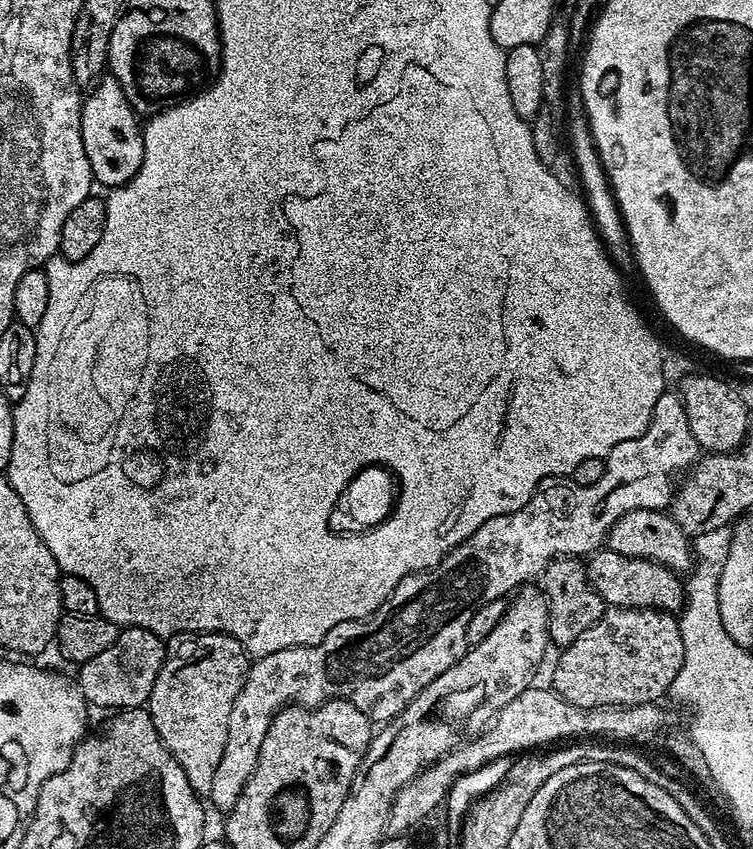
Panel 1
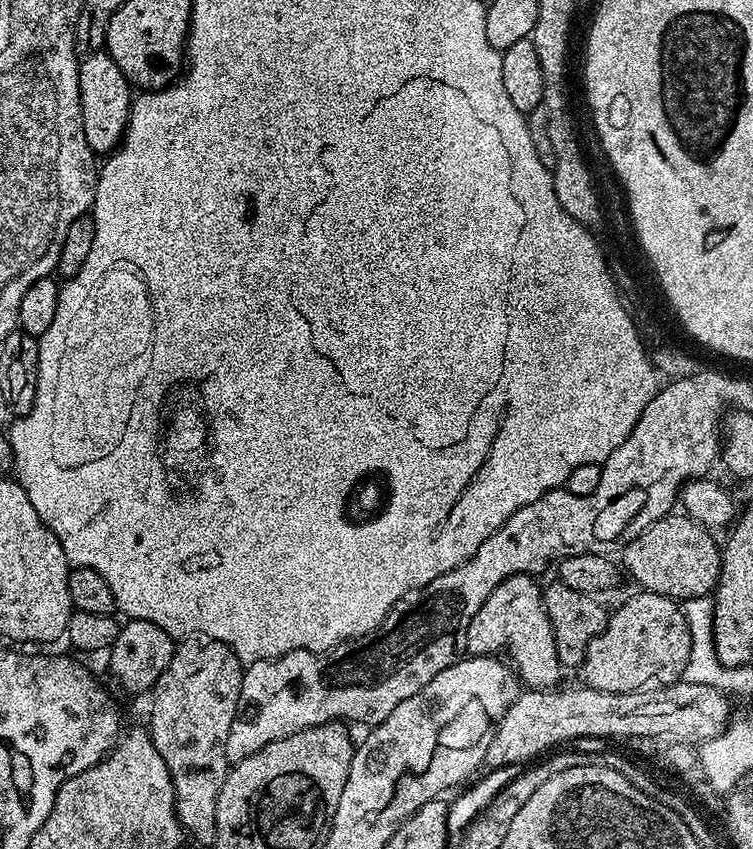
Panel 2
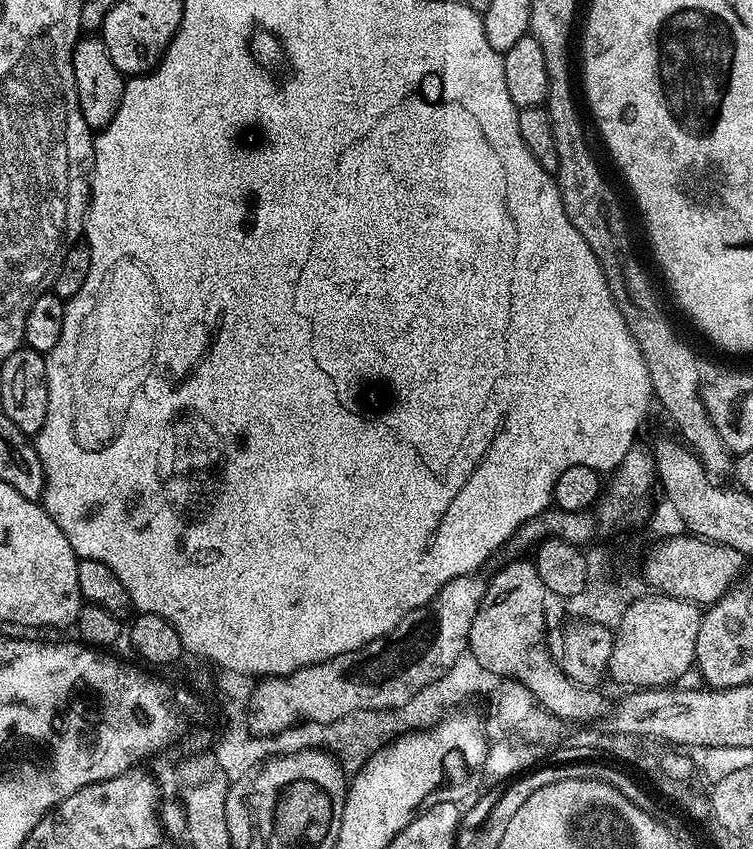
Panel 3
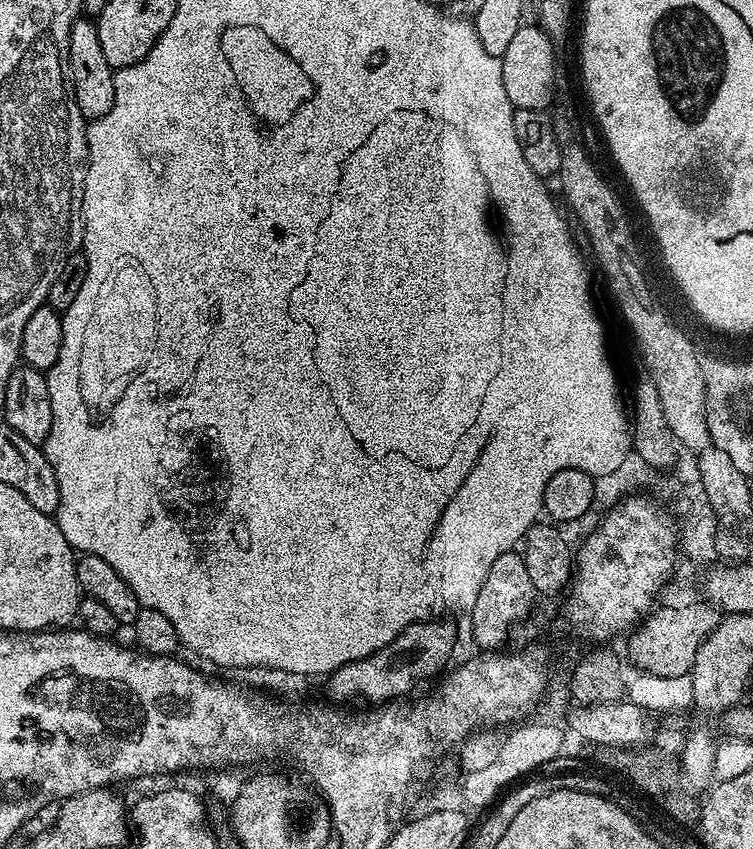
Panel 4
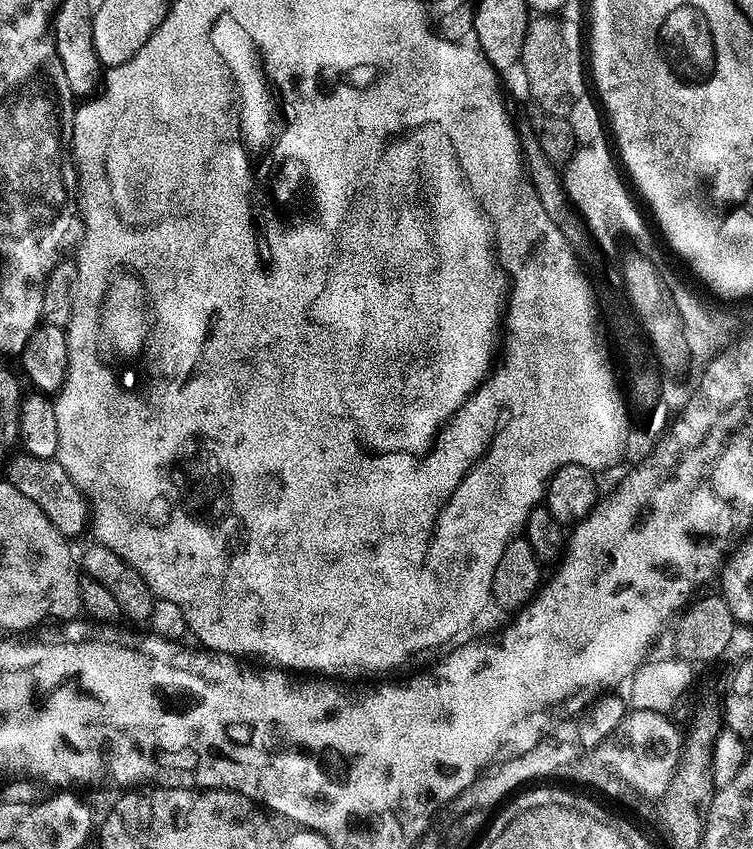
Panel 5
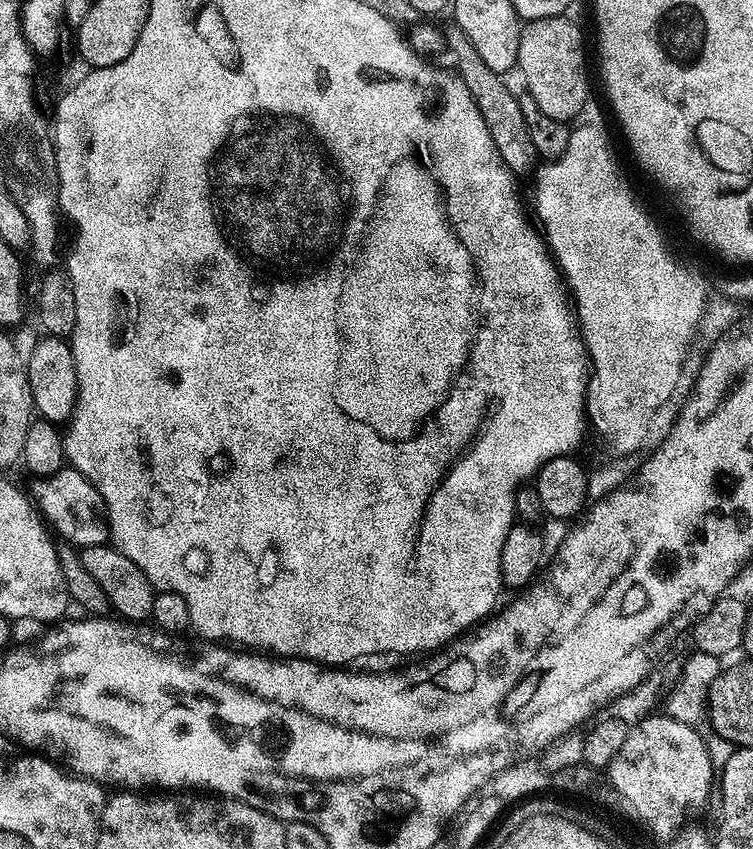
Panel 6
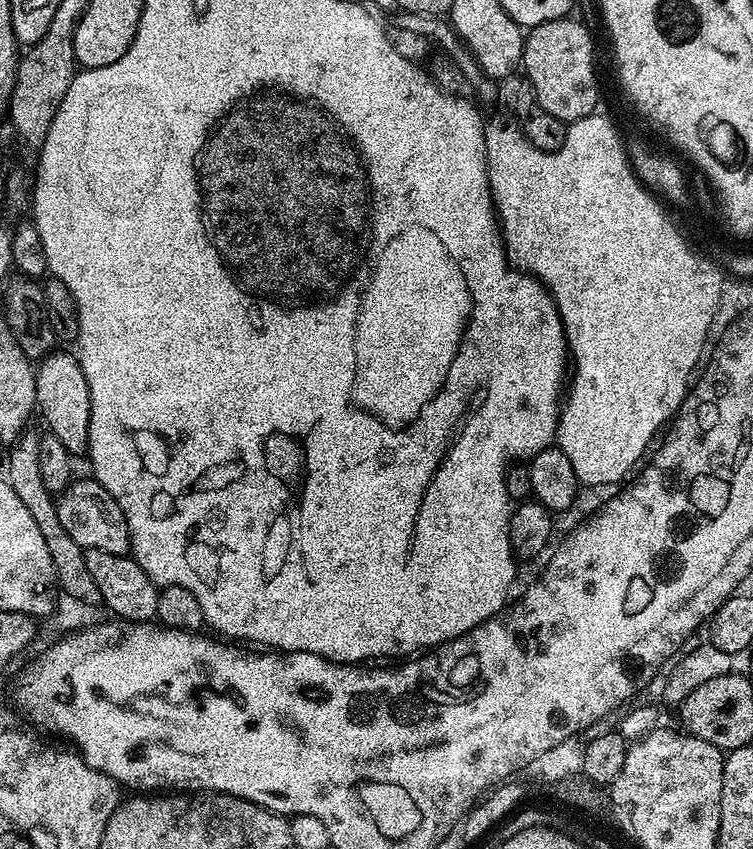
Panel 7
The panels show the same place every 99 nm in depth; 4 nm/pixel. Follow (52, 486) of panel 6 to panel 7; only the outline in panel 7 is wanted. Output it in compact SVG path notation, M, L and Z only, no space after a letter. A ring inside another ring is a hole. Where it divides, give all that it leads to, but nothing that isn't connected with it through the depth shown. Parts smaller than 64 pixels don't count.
M95 478L87 479L73 479L68 489L59 493L56 500L58 519L66 529L66 534L70 534L70 538L74 538L74 542L78 542L78 546L85 550L93 548L94 550L106 550L106 554L129 555L132 535L126 526L126 518L118 502L110 498L108 491Z

